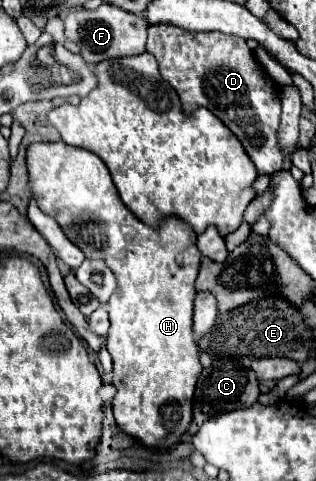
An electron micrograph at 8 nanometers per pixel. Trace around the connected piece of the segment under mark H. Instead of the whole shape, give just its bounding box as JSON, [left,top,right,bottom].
[26,142,202,450]

